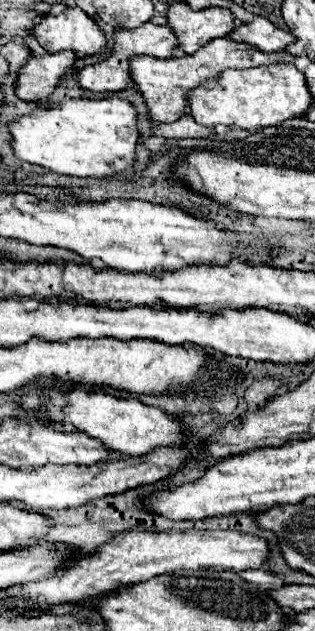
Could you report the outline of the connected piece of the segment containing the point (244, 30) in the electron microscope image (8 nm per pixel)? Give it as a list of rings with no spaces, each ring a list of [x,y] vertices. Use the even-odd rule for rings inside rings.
[[[255,17],[253,21],[243,23],[241,27],[233,29],[227,37],[233,39],[233,41],[251,43],[251,45],[255,45],[257,49],[261,49],[265,53],[283,51],[289,43],[293,43],[293,35],[291,33],[275,27],[265,17]]]

